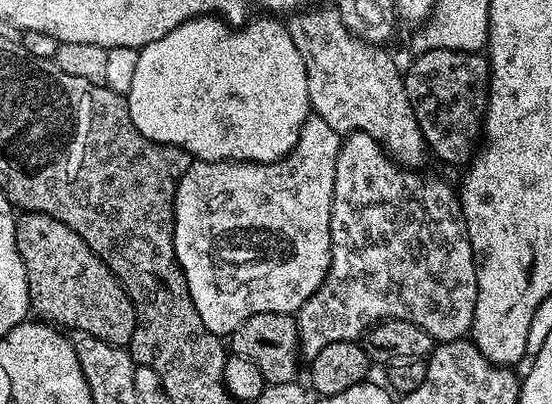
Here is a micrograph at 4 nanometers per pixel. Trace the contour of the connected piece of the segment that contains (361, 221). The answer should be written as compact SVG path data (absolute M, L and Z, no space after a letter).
M349 133L341 140L336 170L334 171L334 199L330 211L330 243L332 244L332 262L328 268L322 287L306 299L299 313L295 314L299 331L301 354L308 359L318 355L328 343L359 340L374 325L381 321L402 319L414 323L429 334L435 342L457 341L463 338L472 327L476 318L474 305L477 302L477 269L473 261L473 248L470 247L468 228L461 211L459 194L444 181L436 177L426 177L423 172L406 169L396 164L393 158L384 152L384 146L365 133Z

